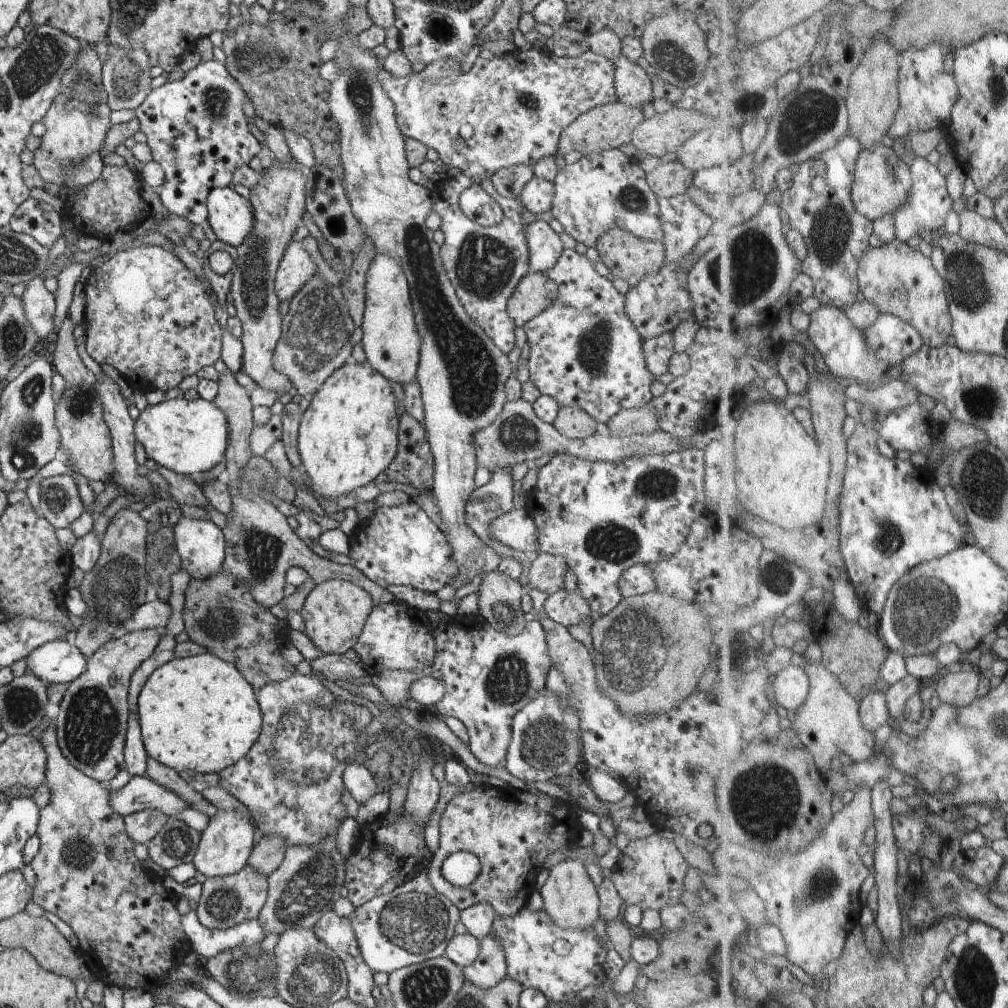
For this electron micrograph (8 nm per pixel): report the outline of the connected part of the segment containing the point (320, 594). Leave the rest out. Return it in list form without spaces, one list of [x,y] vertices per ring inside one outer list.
[[[330,579],[308,594],[299,610],[305,624],[305,633],[323,654],[339,655],[354,648],[376,603],[370,593],[360,585],[344,579]]]

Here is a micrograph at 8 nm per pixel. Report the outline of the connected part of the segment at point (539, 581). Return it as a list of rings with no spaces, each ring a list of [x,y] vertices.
[[[548,553],[534,555],[527,576],[528,587],[546,594],[556,594],[564,588],[564,575],[569,568],[564,558]]]

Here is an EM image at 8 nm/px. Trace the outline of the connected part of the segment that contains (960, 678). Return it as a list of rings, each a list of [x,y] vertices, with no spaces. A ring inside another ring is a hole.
[[[978,669],[944,674],[938,679],[936,690],[943,703],[967,707],[980,698],[982,680],[983,673]]]

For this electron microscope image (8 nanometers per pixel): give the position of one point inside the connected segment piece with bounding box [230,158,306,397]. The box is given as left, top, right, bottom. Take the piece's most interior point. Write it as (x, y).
(278, 201)

